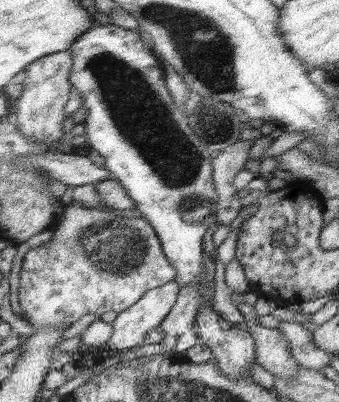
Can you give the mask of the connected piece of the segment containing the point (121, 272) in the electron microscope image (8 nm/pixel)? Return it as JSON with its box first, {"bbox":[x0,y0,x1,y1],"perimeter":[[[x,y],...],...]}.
{"bbox":[18,202,177,327],"perimeter":[[[79,202],[64,205],[64,211],[54,230],[54,236],[44,244],[29,250],[22,259],[18,298],[27,319],[33,327],[66,325],[69,327],[83,315],[101,316],[107,311],[117,313],[129,309],[151,289],[167,284],[177,273],[162,250],[154,226],[144,217],[126,217],[113,211],[88,208]]]}

